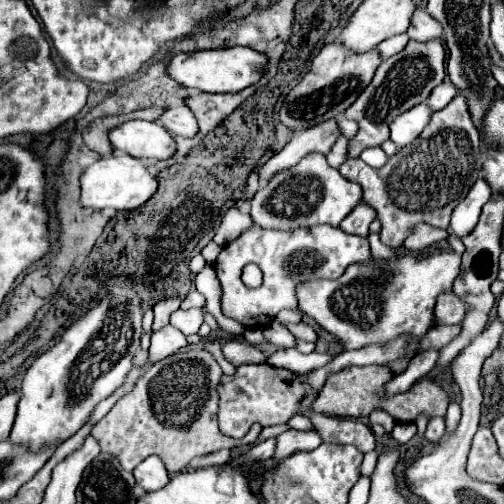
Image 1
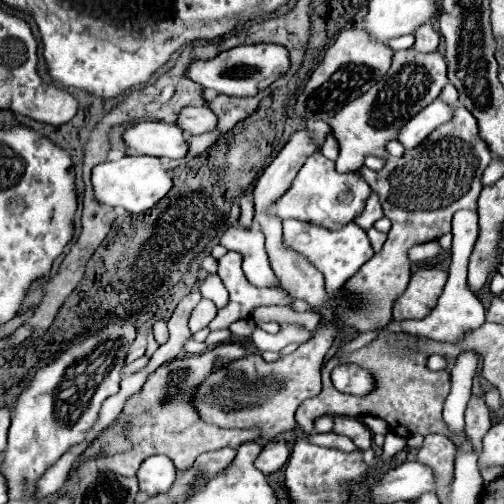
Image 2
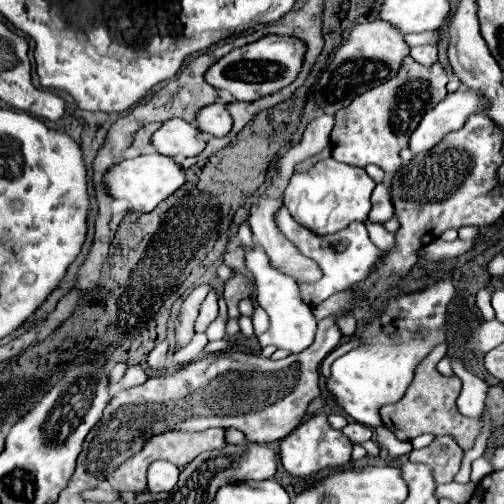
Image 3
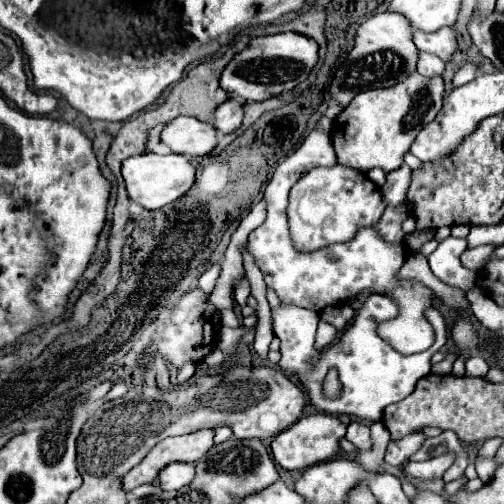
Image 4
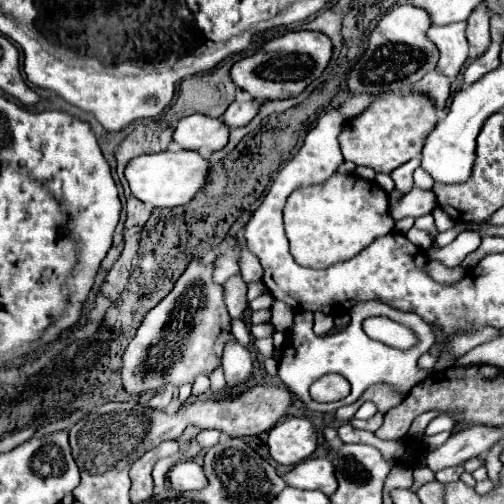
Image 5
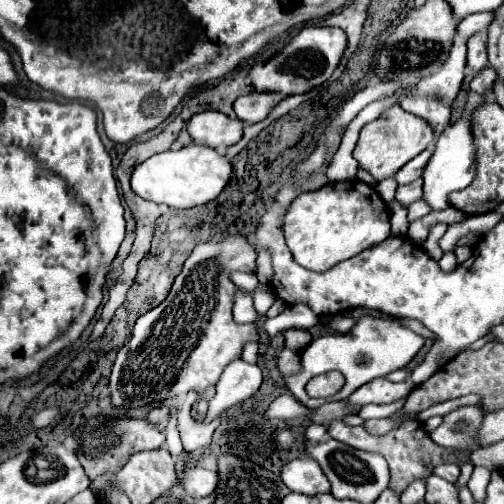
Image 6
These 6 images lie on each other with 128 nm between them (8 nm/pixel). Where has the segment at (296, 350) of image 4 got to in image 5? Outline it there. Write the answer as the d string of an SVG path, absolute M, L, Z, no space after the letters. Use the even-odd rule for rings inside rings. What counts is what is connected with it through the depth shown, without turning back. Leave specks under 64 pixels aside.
M370 300L366 302L356 303L350 310L350 322L344 330L340 330L338 334L328 334L328 336L316 336L312 332L312 312L300 312L294 318L294 326L292 326L292 334L286 336L286 342L282 346L280 354L280 368L278 368L278 376L282 380L282 384L286 388L290 388L290 392L294 392L304 404L306 408L314 410L314 412L336 412L340 406L352 404L356 402L364 390L372 384L384 382L394 386L398 392L406 394L410 388L414 388L418 382L422 382L426 378L426 374L430 374L430 370L420 370L418 368L418 358L430 350L430 346L434 344L434 328L430 324L420 318L417 314L410 314L410 312L400 312L384 302L378 300ZM368 316L388 316L394 322L400 322L404 326L408 326L414 334L418 337L418 343L410 350L396 350L392 346L386 346L378 340L372 340L364 334L362 330L362 320ZM338 373L342 374L350 386L352 392L338 400L338 402L330 402L330 404L320 404L314 402L308 394L308 388L314 380L318 380L324 374Z

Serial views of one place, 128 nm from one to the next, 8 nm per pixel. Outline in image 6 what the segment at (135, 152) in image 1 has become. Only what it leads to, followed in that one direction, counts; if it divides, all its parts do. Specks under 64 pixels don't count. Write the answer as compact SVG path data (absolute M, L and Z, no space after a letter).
M206 110L194 114L188 122L188 132L194 142L206 144L212 148L232 146L242 138L244 122L236 116L226 116L216 110Z

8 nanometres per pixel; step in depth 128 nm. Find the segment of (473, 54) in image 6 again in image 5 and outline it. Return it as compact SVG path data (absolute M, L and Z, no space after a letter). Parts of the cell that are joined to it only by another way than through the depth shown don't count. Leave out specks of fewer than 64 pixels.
M480 6L472 12L472 16L468 18L468 28L466 28L466 38L470 42L470 46L474 48L476 56L482 56L486 52L486 48L490 46L490 12Z

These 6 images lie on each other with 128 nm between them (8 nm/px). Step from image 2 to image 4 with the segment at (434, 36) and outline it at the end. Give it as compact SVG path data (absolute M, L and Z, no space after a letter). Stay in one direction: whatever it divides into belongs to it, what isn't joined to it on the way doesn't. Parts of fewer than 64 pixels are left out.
M420 52L418 60L418 72L422 76L442 76L444 72L444 62L438 56L432 56L428 52Z

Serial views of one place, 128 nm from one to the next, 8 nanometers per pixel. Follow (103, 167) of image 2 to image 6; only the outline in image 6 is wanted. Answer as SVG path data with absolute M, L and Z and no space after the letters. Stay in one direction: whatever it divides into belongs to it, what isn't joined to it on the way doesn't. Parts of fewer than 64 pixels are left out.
M188 144L182 150L166 150L138 164L132 172L132 190L144 200L166 204L170 208L194 208L214 200L232 176L232 164L210 146Z

